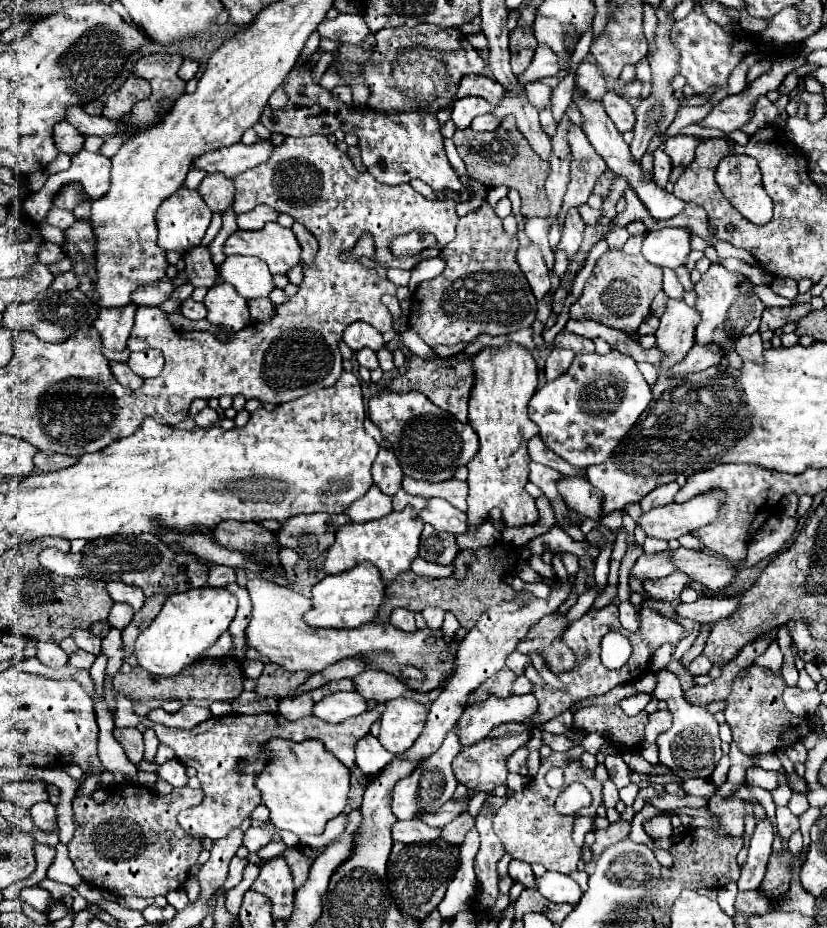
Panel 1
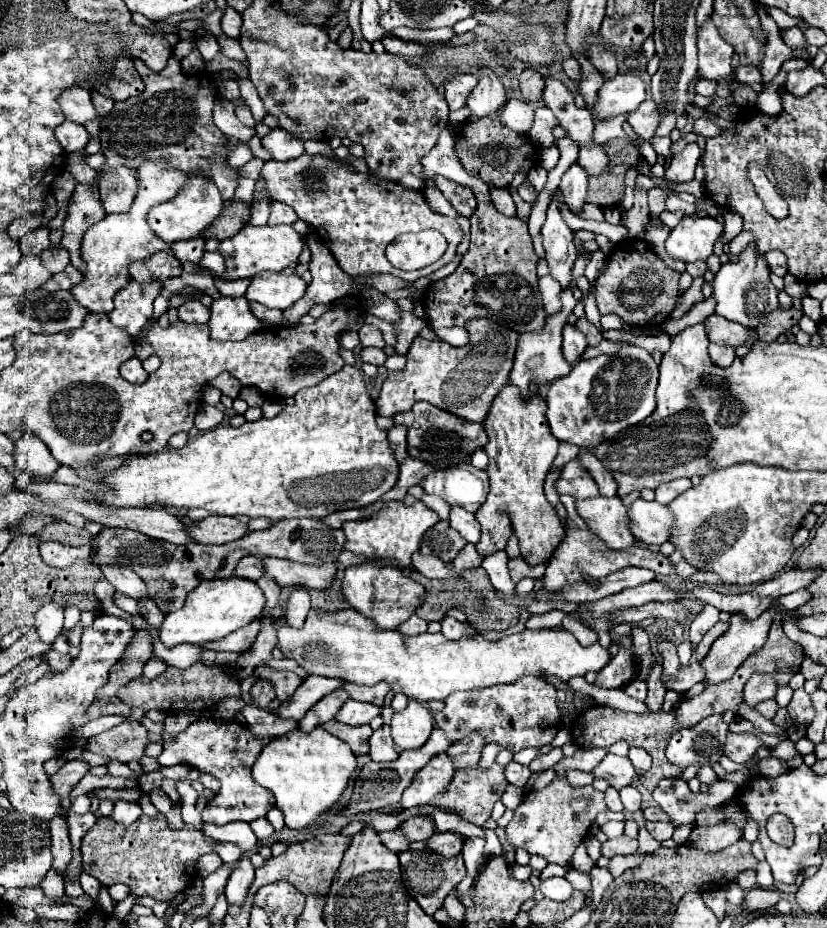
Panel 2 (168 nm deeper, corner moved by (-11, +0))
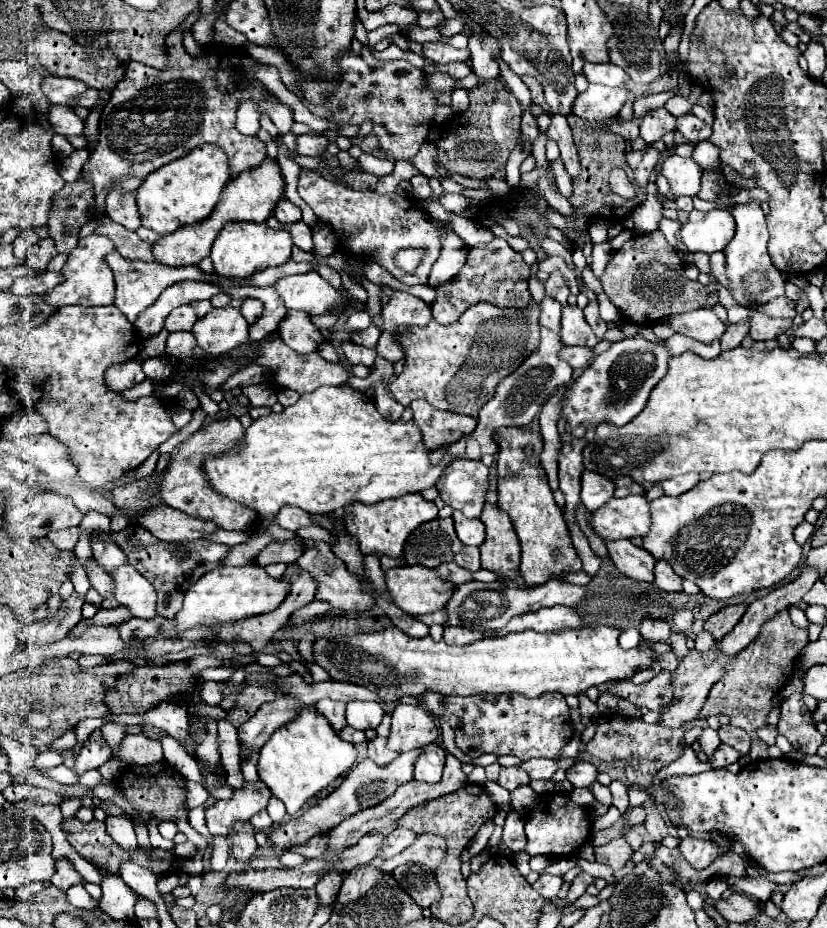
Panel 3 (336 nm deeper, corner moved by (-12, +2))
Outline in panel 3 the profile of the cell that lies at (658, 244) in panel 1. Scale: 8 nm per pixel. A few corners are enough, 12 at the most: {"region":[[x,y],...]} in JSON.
{"region":[[731,212],[689,214],[681,242],[689,252],[723,250],[735,232]]}

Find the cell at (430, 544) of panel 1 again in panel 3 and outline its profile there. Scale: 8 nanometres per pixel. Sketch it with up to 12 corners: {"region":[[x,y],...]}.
{"region":[[453,518],[421,524],[405,564],[435,568],[463,548]]}

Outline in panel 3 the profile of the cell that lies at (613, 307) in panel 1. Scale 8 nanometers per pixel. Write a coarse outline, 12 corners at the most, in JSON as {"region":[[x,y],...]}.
{"region":[[661,232],[633,236],[601,276],[639,326],[713,308]]}

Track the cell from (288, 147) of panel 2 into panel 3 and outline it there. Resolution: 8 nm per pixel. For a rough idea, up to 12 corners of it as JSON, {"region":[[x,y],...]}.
{"region":[[317,132],[297,136],[297,154],[317,156],[329,144]]}

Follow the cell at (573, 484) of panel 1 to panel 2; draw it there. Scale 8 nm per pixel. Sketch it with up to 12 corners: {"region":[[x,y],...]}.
{"region":[[620,498],[576,502],[586,526],[610,550],[628,550],[634,536],[626,530]]}

